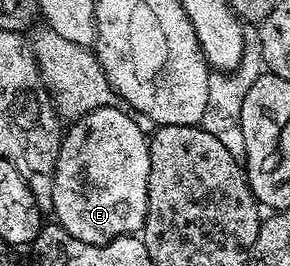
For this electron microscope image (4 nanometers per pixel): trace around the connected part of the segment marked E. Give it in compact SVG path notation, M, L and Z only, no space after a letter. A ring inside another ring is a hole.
M122 106L102 107L74 120L63 136L59 160L55 166L53 215L59 226L86 243L108 243L122 235L142 232L147 216L151 148L148 136L143 136L142 129L130 117ZM101 157L115 157L109 159L115 163L115 167L109 171L111 175L101 179L105 183L103 189L97 189L93 187L91 175L89 179L83 179L83 171L91 173L93 165Z

